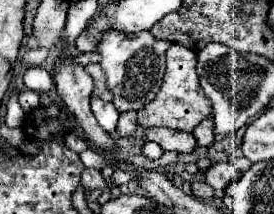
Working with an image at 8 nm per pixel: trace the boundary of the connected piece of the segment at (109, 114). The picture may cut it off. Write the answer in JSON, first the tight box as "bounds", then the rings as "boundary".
{"bounds":[91,96,119,132],"boundary":[[[91,96],[91,112],[95,114],[99,126],[105,132],[115,132],[117,128],[117,120],[119,120],[119,112],[115,110],[115,106],[111,102],[103,102],[99,100],[99,96]]]}

